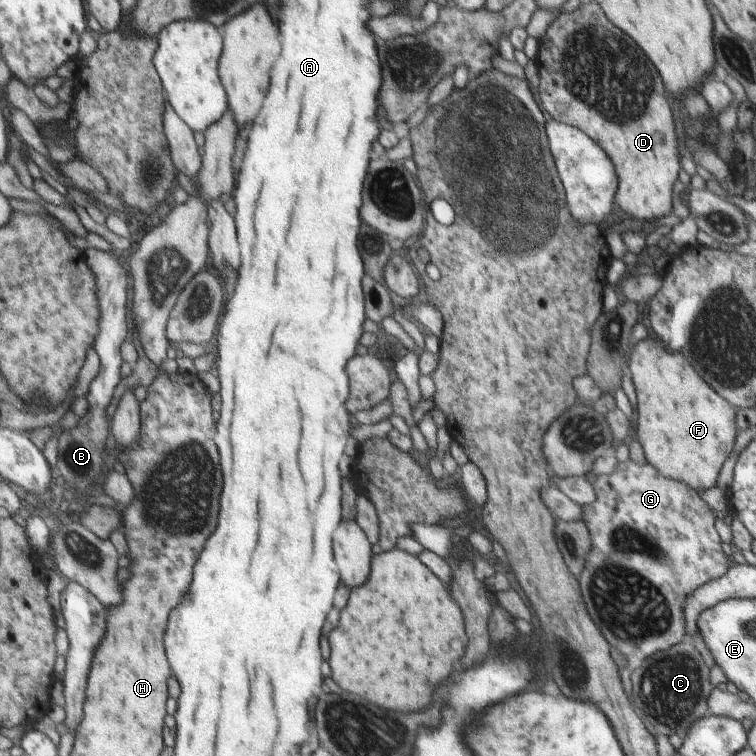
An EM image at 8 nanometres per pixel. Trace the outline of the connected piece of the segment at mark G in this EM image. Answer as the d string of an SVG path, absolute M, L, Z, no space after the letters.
M627 458L618 461L611 474L597 475L592 487L595 500L581 506L581 520L589 533L589 550L577 575L580 592L601 637L609 638L609 646L623 659L631 660L631 668L635 668L643 658L690 641L685 627L687 599L701 585L723 576L735 563L730 561L731 553L727 544L721 542L721 534L717 534L717 512L685 482L677 482L649 464L639 466Z

